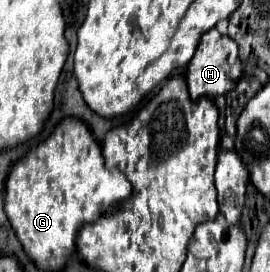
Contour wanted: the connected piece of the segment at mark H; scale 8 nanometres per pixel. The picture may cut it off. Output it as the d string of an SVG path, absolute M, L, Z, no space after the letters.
M218 29L206 31L198 41L196 53L194 53L192 61L188 63L188 71L186 71L186 83L188 83L188 91L190 91L192 99L216 97L216 95L228 93L232 87L236 87L236 83L244 75L244 69L240 63L242 61L238 57L238 47L228 35L218 33Z

